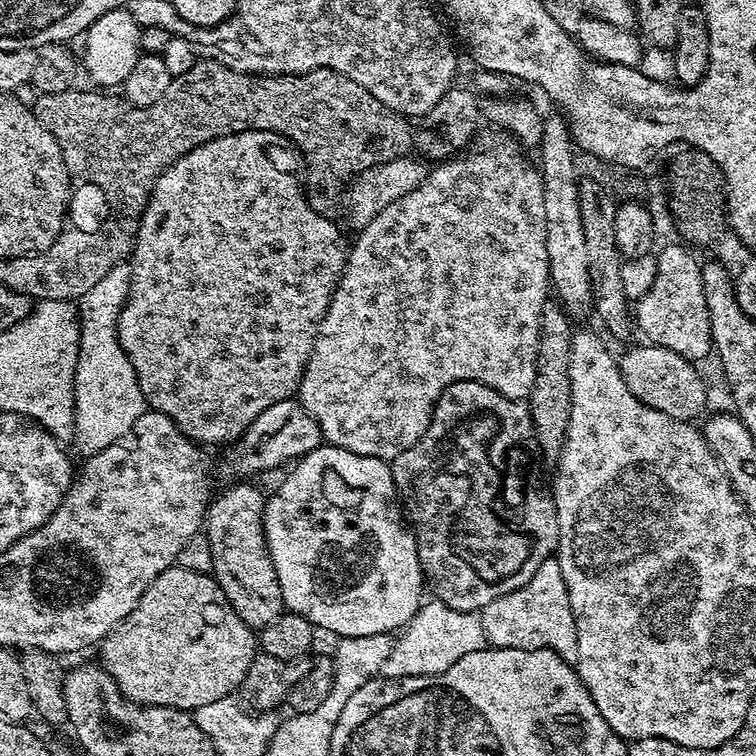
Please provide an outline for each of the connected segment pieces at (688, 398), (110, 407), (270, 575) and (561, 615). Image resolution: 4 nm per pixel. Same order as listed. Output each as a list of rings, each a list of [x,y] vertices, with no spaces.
[[[651,342],[641,345],[641,348],[632,348],[625,356],[619,357],[620,373],[626,386],[630,386],[633,394],[646,406],[662,410],[662,414],[670,414],[675,420],[695,421],[695,416],[708,400],[708,388],[696,369],[699,367],[669,348],[659,348]]]
[[[125,262],[116,264],[102,278],[102,282],[94,285],[85,296],[81,296],[78,307],[82,313],[80,319],[80,357],[74,374],[74,390],[76,391],[76,427],[74,429],[74,441],[76,448],[81,452],[81,457],[87,458],[106,450],[118,438],[122,438],[138,422],[138,418],[146,411],[145,392],[141,388],[140,374],[132,364],[132,359],[124,352],[120,344],[120,335],[117,328],[120,315],[124,310],[124,304],[128,301],[128,295],[132,290],[132,265]]]
[[[240,482],[233,488],[228,488],[224,493],[217,495],[212,503],[208,505],[206,517],[206,533],[214,546],[214,564],[217,569],[224,568],[218,572],[220,585],[228,595],[229,602],[234,606],[238,615],[247,622],[248,627],[253,630],[261,630],[268,624],[274,622],[281,613],[285,611],[284,591],[280,585],[280,579],[276,573],[276,567],[272,561],[271,550],[265,532],[264,511],[266,505],[265,493],[260,493],[252,485],[252,482]]]
[[[553,558],[538,566],[538,574],[508,595],[502,595],[481,609],[481,620],[487,641],[497,648],[552,648],[564,660],[575,661],[578,654],[576,615],[570,602],[567,580],[559,559]]]

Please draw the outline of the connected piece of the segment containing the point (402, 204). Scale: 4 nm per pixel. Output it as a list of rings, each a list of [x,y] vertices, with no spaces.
[[[509,139],[496,140],[477,152],[468,150],[459,158],[439,163],[429,171],[427,178],[417,188],[410,190],[410,194],[398,198],[398,202],[390,202],[390,206],[386,206],[386,210],[382,210],[382,214],[378,214],[374,222],[359,229],[357,236],[360,237],[356,244],[354,240],[351,245],[347,265],[324,315],[298,393],[300,403],[320,424],[323,439],[335,448],[345,448],[363,456],[379,456],[381,460],[391,462],[398,454],[402,454],[402,450],[414,446],[414,442],[422,439],[430,426],[441,394],[449,391],[452,384],[459,380],[477,380],[511,400],[527,401],[531,397],[538,366],[540,319],[544,305],[550,300],[544,177],[533,161],[531,164],[524,160],[524,152],[518,147],[517,141]]]

